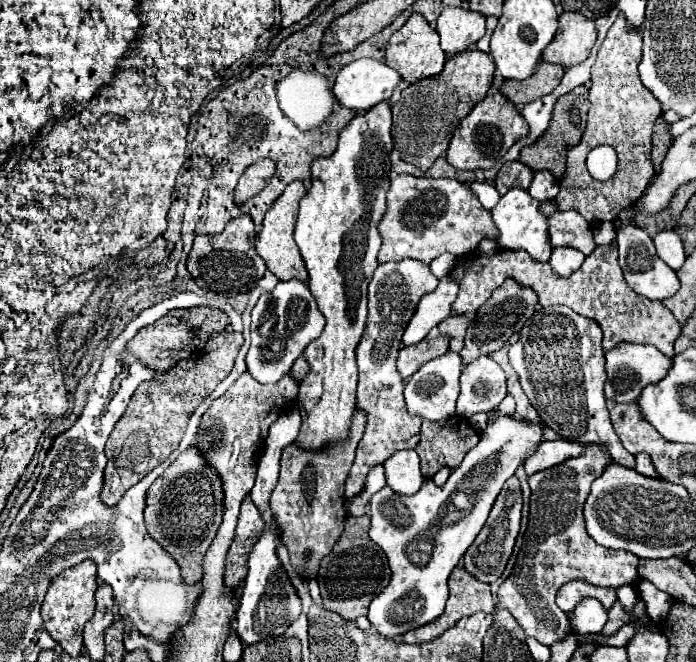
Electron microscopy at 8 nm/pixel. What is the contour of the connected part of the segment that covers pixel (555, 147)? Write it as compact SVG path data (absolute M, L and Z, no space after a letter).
M577 86L577 88L573 88L571 92L567 92L565 96L561 96L557 100L547 132L543 132L543 136L535 144L525 146L521 150L519 160L525 166L529 166L533 170L549 170L557 180L563 176L563 172L565 172L565 154L571 146L579 144L579 140L583 136L583 130L585 130L585 124L587 124L587 110L589 110L587 94L589 94L589 90L585 86Z

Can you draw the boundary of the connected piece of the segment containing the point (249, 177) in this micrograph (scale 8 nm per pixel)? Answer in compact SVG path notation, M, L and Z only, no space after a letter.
M263 158L263 160L253 162L243 172L243 176L239 178L239 184L237 184L237 190L235 190L235 204L239 206L245 200L259 194L267 186L267 182L271 180L273 174L275 174L275 160Z

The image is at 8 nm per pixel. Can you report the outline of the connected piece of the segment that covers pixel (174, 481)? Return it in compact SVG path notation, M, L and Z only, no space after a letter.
M193 448L179 454L177 460L147 490L147 532L179 564L185 584L195 584L201 580L203 554L215 538L221 524L221 512L223 490L219 488L219 478L215 472L211 472L211 468L207 468L207 464L203 464L203 458Z

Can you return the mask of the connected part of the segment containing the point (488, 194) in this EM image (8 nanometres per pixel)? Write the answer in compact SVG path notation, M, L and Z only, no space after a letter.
M475 180L475 182L469 182L469 186L475 192L475 196L479 198L479 202L483 204L483 208L491 210L499 202L499 192L497 192L497 188L491 182Z

